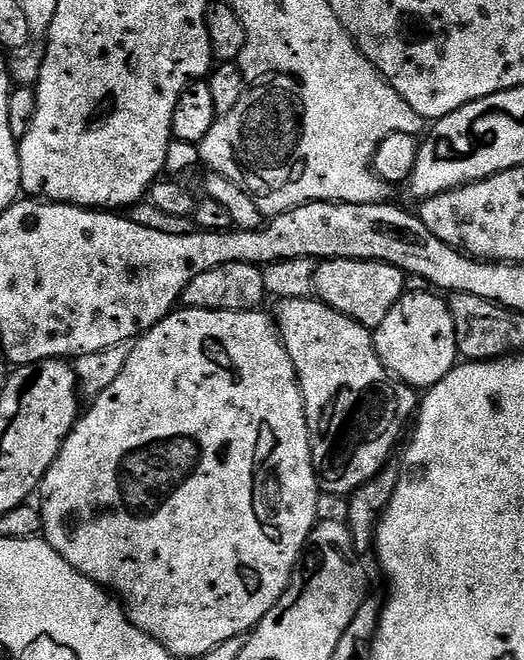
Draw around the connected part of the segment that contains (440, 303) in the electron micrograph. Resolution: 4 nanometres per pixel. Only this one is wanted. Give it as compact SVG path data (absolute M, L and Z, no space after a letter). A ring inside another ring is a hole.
M432 290L409 292L401 296L390 314L386 314L386 318L382 318L382 322L374 329L374 339L376 353L385 368L403 384L417 390L427 390L442 382L442 378L446 378L446 374L450 374L450 370L458 363L452 312L447 299Z

